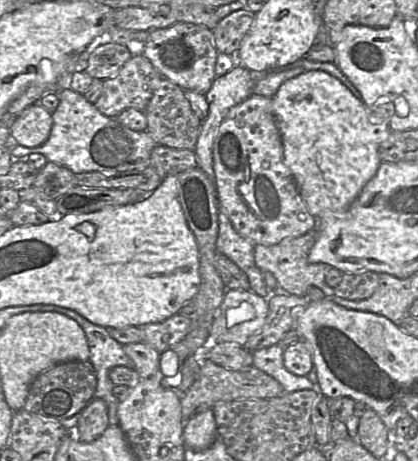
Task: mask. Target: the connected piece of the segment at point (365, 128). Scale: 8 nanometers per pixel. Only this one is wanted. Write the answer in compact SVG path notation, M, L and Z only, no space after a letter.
M321 70L305 71L282 83L275 95L272 97L272 107L283 144L284 163L291 171L298 187L298 191L308 211L314 217L318 218L324 211L345 210L357 198L364 186L375 176L380 164L382 163L378 150L380 144L391 131L388 120L387 122L382 121L379 124L371 123L366 114L366 105L364 102L361 102L354 97L350 90L336 77Z

